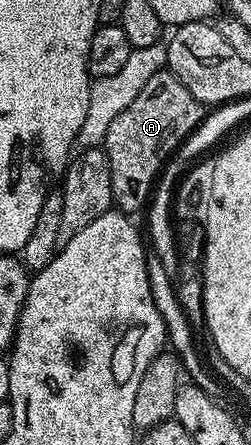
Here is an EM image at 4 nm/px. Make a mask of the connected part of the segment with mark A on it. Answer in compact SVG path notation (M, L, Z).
M165 68L150 76L138 100L134 100L134 104L130 104L130 108L126 108L126 112L122 112L114 124L110 124L110 132L106 132L102 143L104 155L110 164L110 188L115 209L121 214L136 216L140 209L141 213L149 205L153 189L170 155L180 149L181 143L203 121L205 115L204 103L194 100L194 96L190 96L190 88L186 88L186 84L182 84L182 80L178 80L171 70Z

